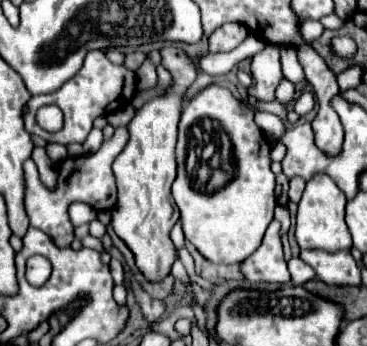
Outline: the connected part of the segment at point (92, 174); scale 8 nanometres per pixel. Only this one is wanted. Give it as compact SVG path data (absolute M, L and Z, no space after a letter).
M124 126L114 130L114 136L110 140L104 140L100 150L94 154L84 154L78 158L66 158L58 166L58 182L56 188L46 188L40 180L38 168L32 158L24 162L24 174L26 174L26 212L30 216L30 224L40 228L42 232L50 234L56 244L70 244L74 240L74 226L70 222L68 208L72 202L84 202L92 206L94 210L112 210L116 204L116 182L112 174L112 162L122 152L122 148L128 142L128 130Z

